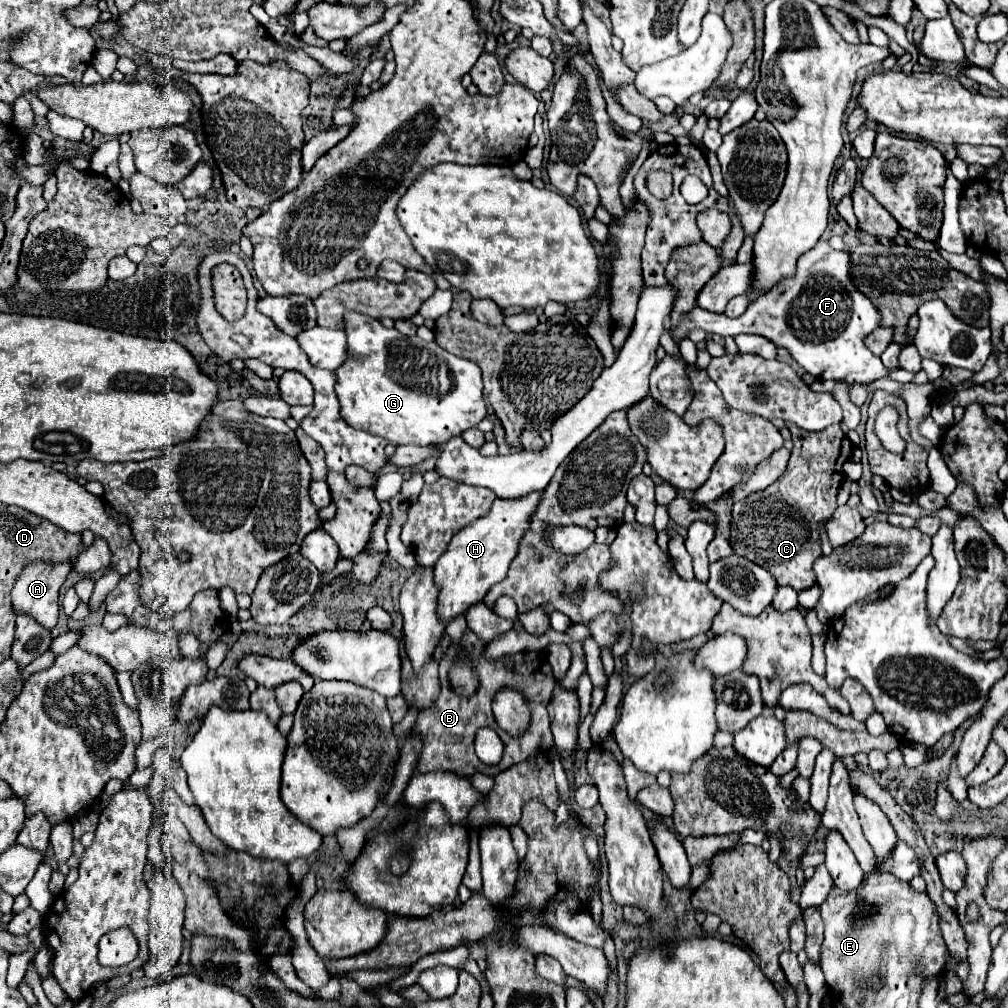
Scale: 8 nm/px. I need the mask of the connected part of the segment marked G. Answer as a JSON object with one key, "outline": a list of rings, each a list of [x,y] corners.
{"outline":[[[355,312],[345,316],[345,332],[349,340],[349,360],[337,370],[339,382],[335,392],[341,402],[341,416],[353,428],[387,438],[393,446],[443,446],[447,440],[475,428],[487,416],[481,370],[471,360],[443,350],[437,342],[423,342],[421,338],[403,336],[395,328],[385,328],[379,320],[369,320],[369,316]]]}

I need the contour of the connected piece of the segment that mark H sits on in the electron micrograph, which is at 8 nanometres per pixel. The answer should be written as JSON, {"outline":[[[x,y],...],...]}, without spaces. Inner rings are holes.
{"outline":[[[543,490],[531,492],[521,498],[495,498],[491,510],[479,520],[465,526],[459,534],[453,536],[449,548],[435,564],[435,580],[441,588],[439,592],[439,616],[449,622],[457,614],[465,614],[469,606],[483,600],[489,588],[501,582],[509,570],[511,560],[517,556],[519,542],[529,530],[529,520],[537,512]]]}

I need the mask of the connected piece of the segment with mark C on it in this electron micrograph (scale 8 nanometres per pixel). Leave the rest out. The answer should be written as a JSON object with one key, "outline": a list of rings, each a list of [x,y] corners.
{"outline":[[[785,422],[785,426],[791,432],[793,438],[793,452],[791,452],[791,460],[787,464],[785,474],[781,476],[781,480],[777,480],[775,484],[771,484],[765,490],[753,492],[747,498],[739,500],[733,504],[733,520],[731,520],[731,548],[735,554],[767,568],[769,572],[773,572],[773,576],[777,578],[779,586],[791,586],[797,592],[811,588],[817,578],[813,572],[813,562],[823,556],[821,552],[821,532],[819,532],[819,524],[827,522],[833,514],[833,510],[837,508],[837,490],[841,488],[845,474],[843,474],[843,464],[851,458],[853,454],[853,444],[851,440],[841,432],[839,424],[837,426],[829,426],[827,430],[821,432],[807,432],[797,428],[793,422]]]}

